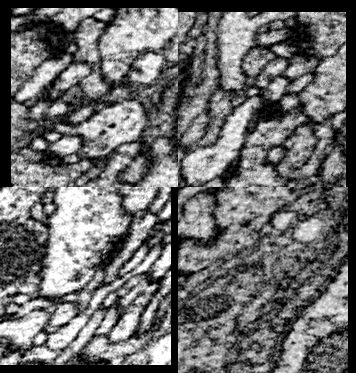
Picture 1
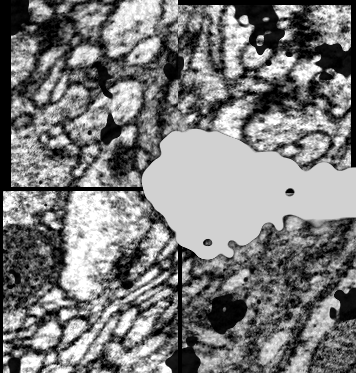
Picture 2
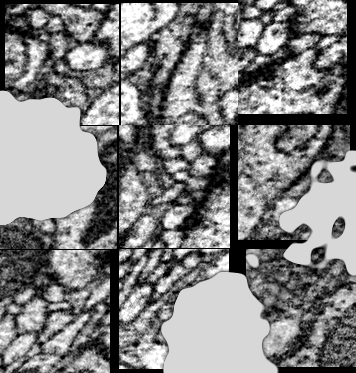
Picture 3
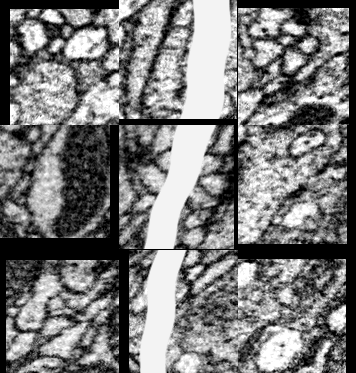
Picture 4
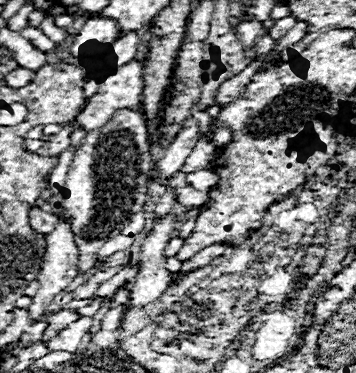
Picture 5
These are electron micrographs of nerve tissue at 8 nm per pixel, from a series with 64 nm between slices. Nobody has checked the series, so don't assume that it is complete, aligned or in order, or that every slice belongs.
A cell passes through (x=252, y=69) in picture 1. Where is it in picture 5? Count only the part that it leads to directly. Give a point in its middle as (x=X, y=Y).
(x=249, y=32)

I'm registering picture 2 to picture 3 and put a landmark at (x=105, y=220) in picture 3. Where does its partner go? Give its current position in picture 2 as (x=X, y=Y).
(x=116, y=222)

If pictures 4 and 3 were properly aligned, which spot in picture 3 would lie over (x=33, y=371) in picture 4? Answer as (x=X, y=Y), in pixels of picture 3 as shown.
(x=34, y=367)

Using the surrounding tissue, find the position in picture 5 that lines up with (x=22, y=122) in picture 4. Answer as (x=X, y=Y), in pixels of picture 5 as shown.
(x=32, y=120)

